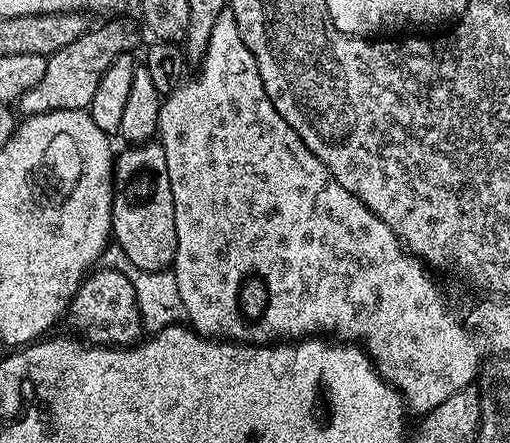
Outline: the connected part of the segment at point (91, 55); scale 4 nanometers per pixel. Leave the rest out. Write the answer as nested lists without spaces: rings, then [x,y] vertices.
[[[120,17],[109,18],[112,19],[109,23],[89,29],[82,37],[78,37],[78,41],[66,45],[66,49],[58,49],[58,53],[47,56],[48,64],[42,81],[38,81],[38,85],[34,85],[30,93],[26,93],[18,100],[21,116],[27,117],[58,109],[83,111],[91,108],[94,92],[98,89],[98,81],[102,79],[102,73],[106,73],[106,69],[119,55],[131,52],[132,46],[136,43],[137,20],[116,18]]]

